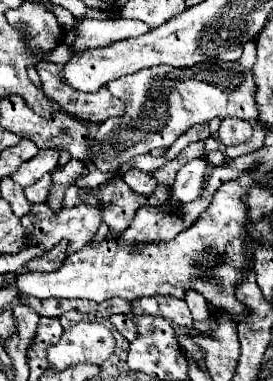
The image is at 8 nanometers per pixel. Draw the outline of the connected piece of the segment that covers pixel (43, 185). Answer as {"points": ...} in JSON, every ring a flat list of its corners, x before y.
{"points":[[45,174,39,182,35,182,33,186,25,188,25,196,31,204,37,202,45,202,45,196,49,196,49,184,51,184,51,174]]}

